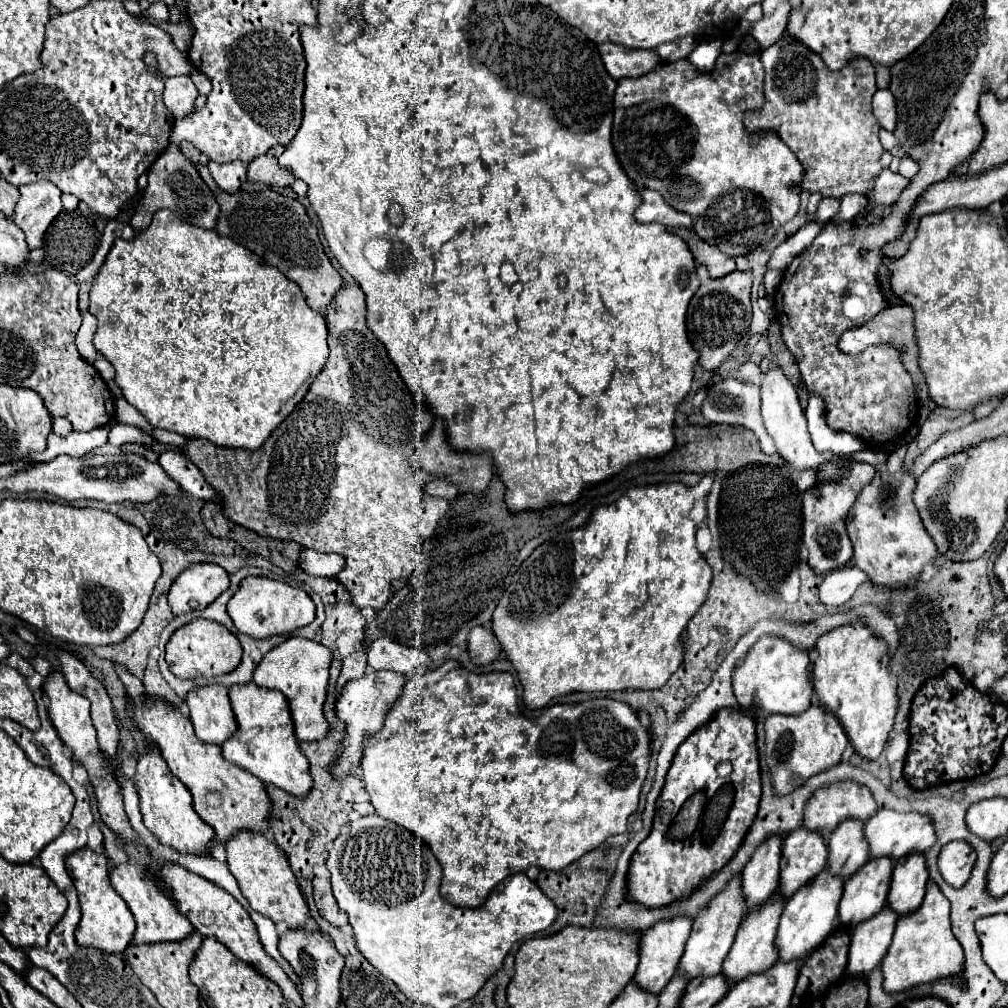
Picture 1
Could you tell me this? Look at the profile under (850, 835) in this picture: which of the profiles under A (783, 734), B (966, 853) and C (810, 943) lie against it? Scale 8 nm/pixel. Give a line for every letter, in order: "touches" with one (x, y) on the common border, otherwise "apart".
A: apart
B: apart
C: touches (835, 872)

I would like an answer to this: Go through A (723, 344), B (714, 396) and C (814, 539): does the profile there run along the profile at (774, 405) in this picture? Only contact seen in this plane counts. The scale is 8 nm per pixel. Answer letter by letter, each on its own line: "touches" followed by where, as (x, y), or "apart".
A: apart
B: touches (762, 415)
C: touches (862, 461)

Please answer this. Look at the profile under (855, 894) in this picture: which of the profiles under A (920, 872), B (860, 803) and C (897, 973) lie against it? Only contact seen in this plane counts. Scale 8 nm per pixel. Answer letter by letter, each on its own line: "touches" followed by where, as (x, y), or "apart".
A: touches (890, 883)
B: apart
C: apart

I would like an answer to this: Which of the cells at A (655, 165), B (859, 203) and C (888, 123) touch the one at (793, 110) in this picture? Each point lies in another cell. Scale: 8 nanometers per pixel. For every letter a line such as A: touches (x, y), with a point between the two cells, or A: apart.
A: touches (772, 132)
B: touches (853, 193)
C: touches (872, 107)

